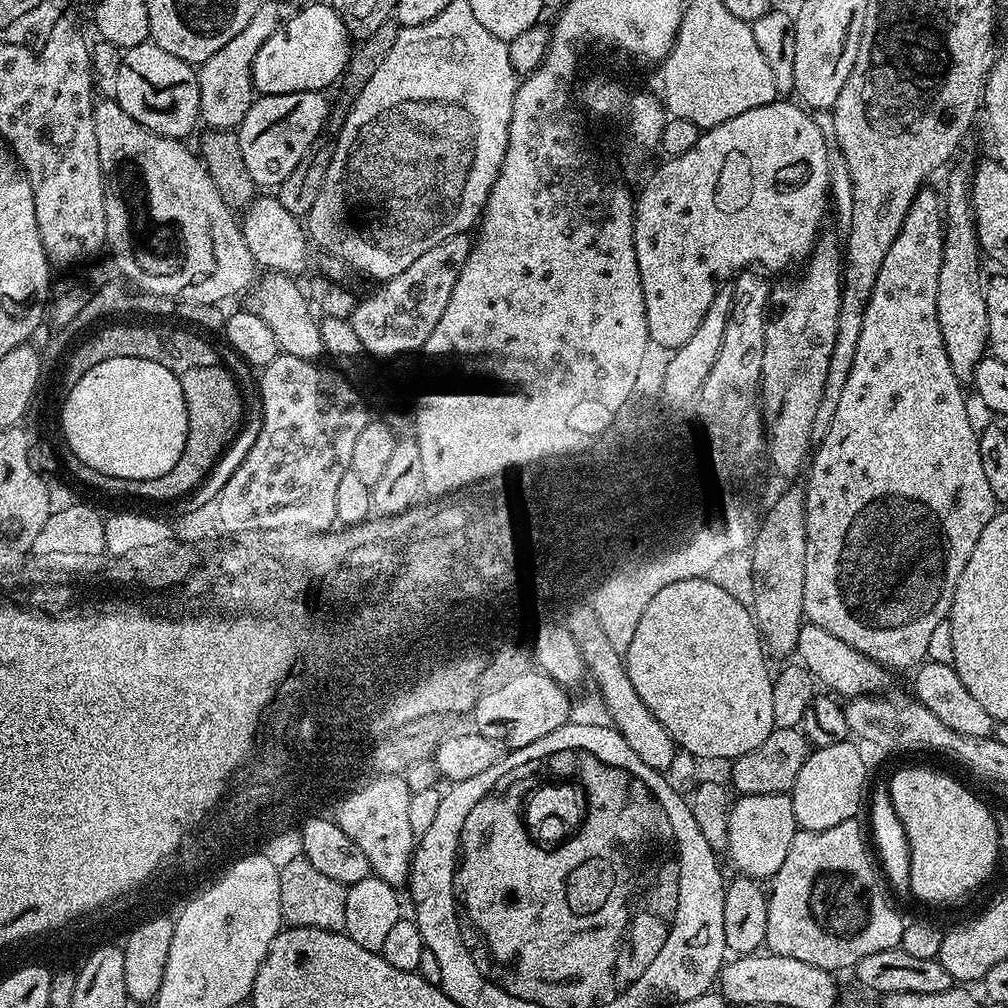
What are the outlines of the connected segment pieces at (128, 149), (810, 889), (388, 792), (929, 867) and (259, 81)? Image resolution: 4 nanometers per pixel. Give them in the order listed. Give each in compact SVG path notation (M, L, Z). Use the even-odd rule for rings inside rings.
M114 98L108 100L97 99L92 113L94 114L94 139L98 142L98 158L104 175L104 205L106 206L106 248L116 259L120 267L119 275L125 281L131 282L139 291L152 292L155 296L168 296L170 299L185 304L214 304L223 305L227 296L239 297L251 289L258 276L258 265L256 259L250 254L243 236L240 234L240 226L233 209L226 202L222 202L222 194L218 194L218 186L214 186L214 178L206 170L204 161L200 159L195 151L192 152L179 139L171 136L160 136L152 132L146 126L134 122L126 110Z
M854 819L830 830L796 831L786 862L771 877L772 892L770 888L767 893L764 943L771 955L798 958L836 974L839 968L851 969L866 954L899 948L906 920L896 909L897 901L860 823Z
M390 776L379 784L373 784L345 800L340 808L336 825L356 843L358 850L366 854L372 871L393 886L408 883L408 871L412 869L414 837L410 830L409 807L412 793L403 776Z
M900 768L892 776L892 781L887 781L889 796L893 800L894 810L897 811L898 818L901 819L906 838L909 842L910 852L910 882L911 895L920 900L925 900L928 904L948 904L951 900L960 900L967 892L972 892L992 871L996 868L996 859L1002 856L998 846L998 830L996 829L996 817L993 809L987 808L974 793L968 788L963 788L952 776L947 776L944 772L935 772L932 768Z
M331 3L308 4L301 12L300 9L293 11L284 26L262 42L262 50L258 50L252 67L253 89L260 96L324 92L343 77L349 55L350 37Z

